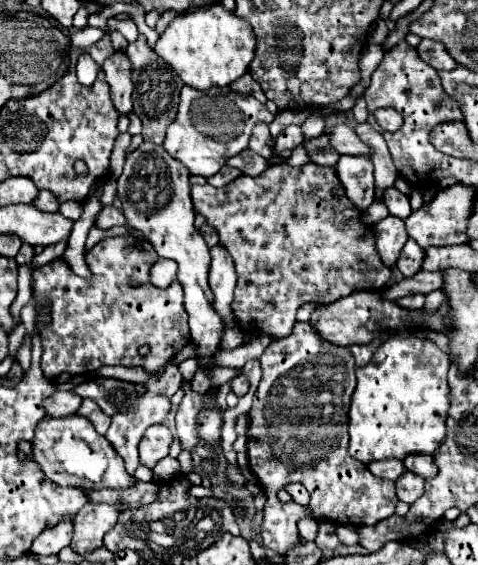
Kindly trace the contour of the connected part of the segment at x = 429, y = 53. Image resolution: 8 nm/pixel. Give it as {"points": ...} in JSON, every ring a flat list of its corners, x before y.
{"points":[[421,39,421,43,417,45,417,53,433,69,455,69,455,65,457,65,453,61,453,57,449,57,449,53,445,53,445,45,441,45,437,41]]}

